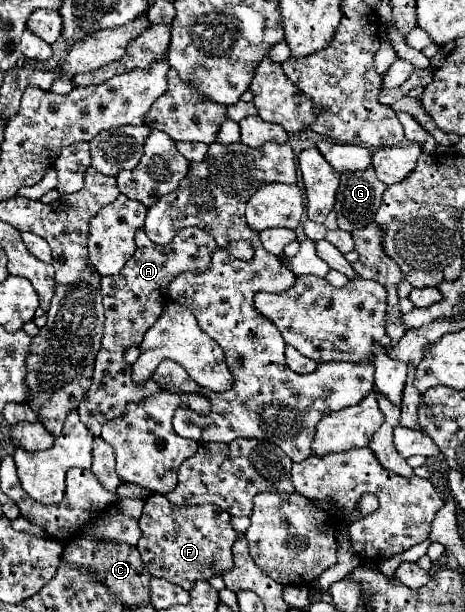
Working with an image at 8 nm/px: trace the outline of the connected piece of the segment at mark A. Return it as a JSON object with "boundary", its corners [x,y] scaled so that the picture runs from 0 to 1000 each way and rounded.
{"boundary":[[[402,371],[385,377],[363,400],[329,397],[308,374],[290,381],[295,410],[269,430],[269,436],[252,449],[217,453],[217,482],[226,502],[226,538],[217,554],[217,574],[204,583],[204,603],[196,616],[196,629],[183,642],[183,652],[170,658],[170,681],[196,701],[204,714],[217,711],[217,698],[230,688],[265,681],[273,658],[299,658],[312,649],[346,639],[338,626],[308,626],[295,629],[282,616],[282,596],[265,587],[265,574],[299,564],[308,544],[342,521],[359,492],[363,462],[394,443],[432,446],[449,436],[449,417],[467,407],[458,387],[432,377],[428,371]]]}

